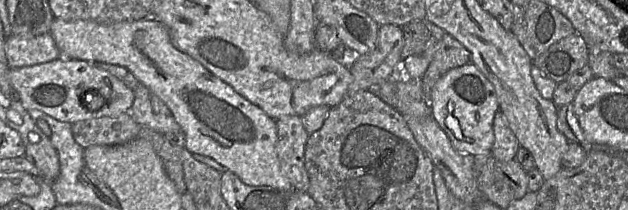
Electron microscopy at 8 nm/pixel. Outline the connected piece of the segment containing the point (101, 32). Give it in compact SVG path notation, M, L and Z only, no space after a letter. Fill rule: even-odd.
M154 17L113 24L54 18L49 33L64 58L127 68L166 104L184 134L184 148L192 154L214 159L247 185L293 189L281 171L276 153L277 121L200 62L178 50L162 22Z

